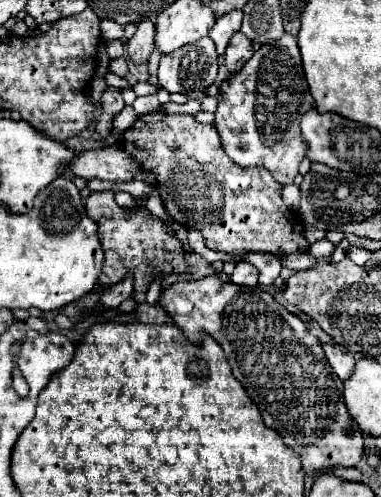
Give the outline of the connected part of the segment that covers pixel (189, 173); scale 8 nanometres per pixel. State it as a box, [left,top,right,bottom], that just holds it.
[121,110,309,258]

